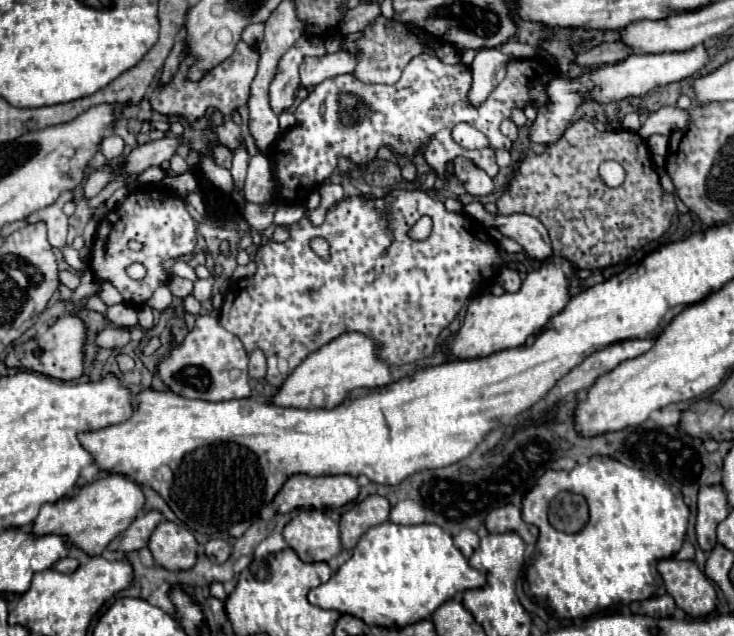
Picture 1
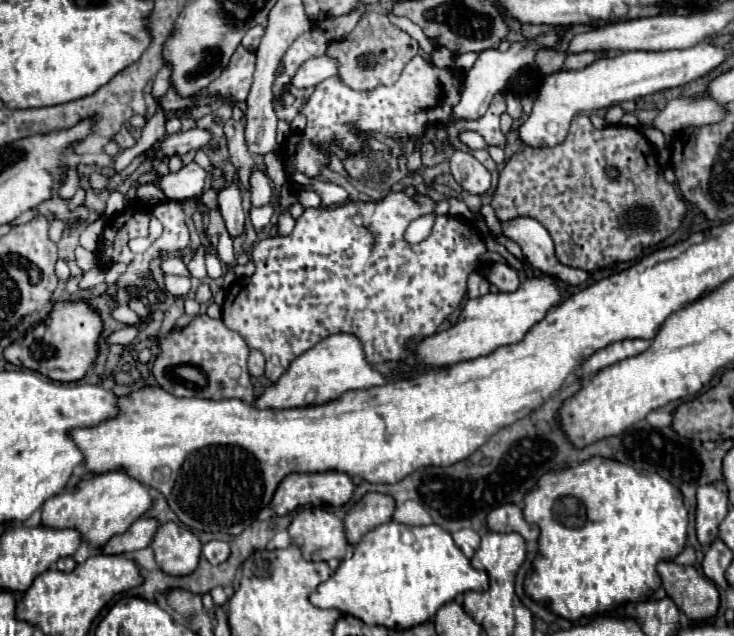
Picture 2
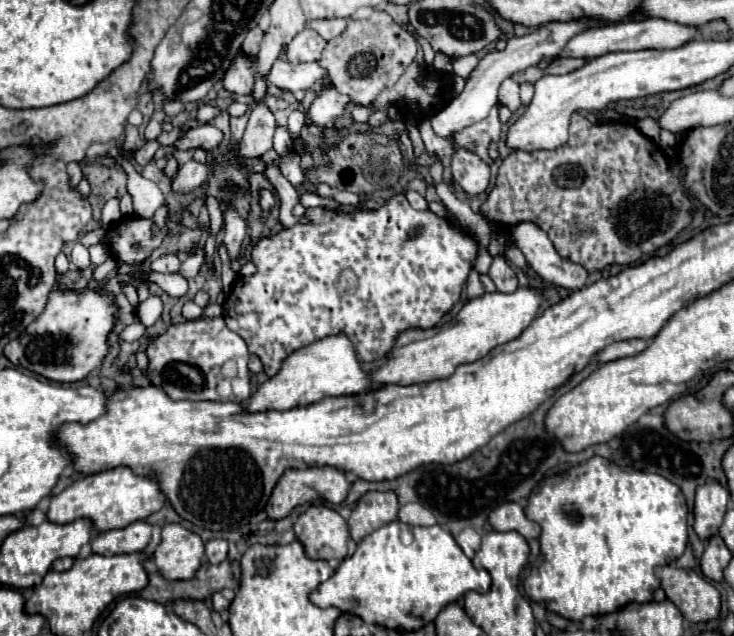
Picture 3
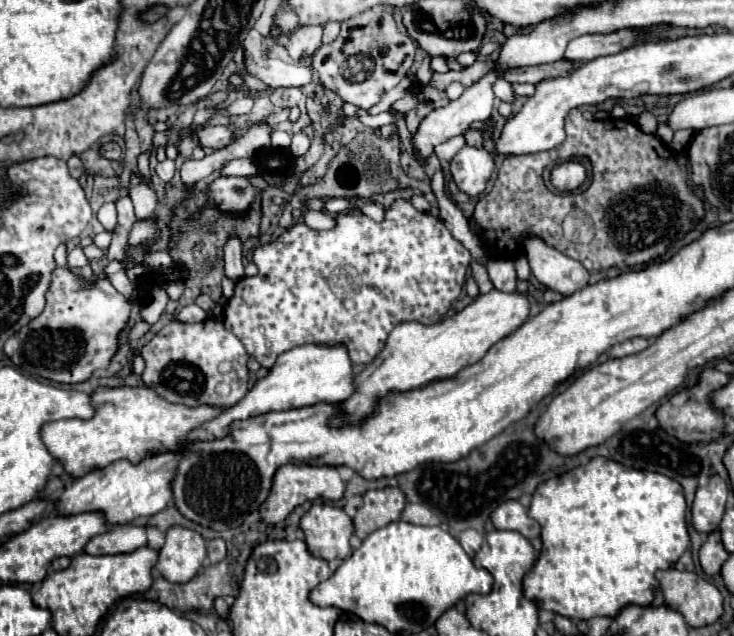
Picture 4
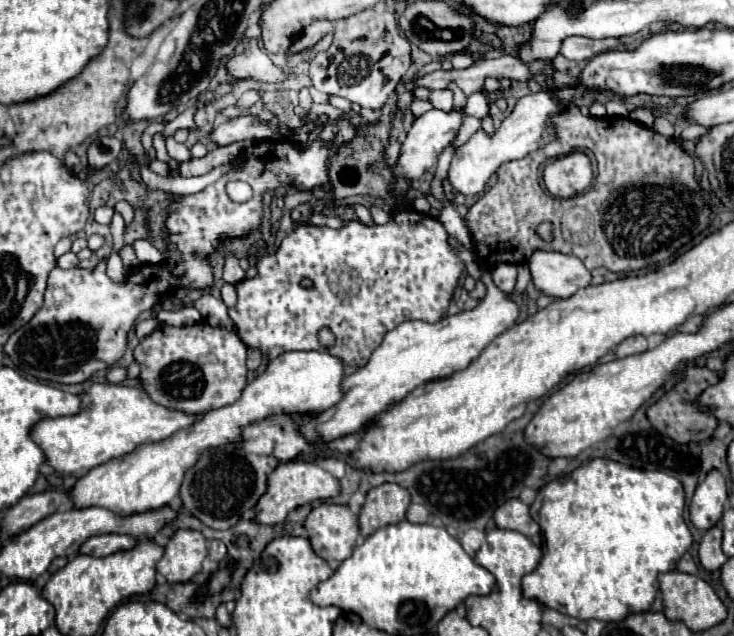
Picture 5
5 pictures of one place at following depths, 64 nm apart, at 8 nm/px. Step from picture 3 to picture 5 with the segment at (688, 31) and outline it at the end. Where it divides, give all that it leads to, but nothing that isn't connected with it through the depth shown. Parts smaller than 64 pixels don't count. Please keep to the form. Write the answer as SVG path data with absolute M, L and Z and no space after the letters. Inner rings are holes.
M572 36L572 38L562 40L560 54L566 56L568 60L580 62L580 60L588 60L588 58L592 58L608 48L614 48L616 44L618 44L616 38L612 38L612 40L584 40L584 38Z

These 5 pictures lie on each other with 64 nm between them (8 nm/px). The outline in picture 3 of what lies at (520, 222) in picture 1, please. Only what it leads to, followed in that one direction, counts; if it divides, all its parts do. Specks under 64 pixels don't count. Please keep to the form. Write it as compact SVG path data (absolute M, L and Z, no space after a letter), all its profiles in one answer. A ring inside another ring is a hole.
M522 222L516 228L510 228L512 242L522 250L530 268L546 282L566 288L566 290L580 290L586 286L588 272L566 258L562 258L554 244L536 228L536 224Z

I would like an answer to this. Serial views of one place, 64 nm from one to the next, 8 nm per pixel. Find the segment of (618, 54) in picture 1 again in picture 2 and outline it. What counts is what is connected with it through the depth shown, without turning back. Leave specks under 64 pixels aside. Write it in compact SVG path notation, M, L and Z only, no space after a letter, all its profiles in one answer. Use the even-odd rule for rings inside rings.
M582 52L582 54L572 54L564 60L564 66L562 70L582 70L586 68L588 64L592 64L596 58L600 58L604 54L594 54L594 52Z

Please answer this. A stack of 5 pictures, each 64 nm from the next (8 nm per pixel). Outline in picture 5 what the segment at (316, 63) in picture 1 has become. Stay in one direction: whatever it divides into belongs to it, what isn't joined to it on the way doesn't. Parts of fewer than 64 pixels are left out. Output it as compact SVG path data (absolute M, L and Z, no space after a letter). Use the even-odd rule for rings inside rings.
M250 40L250 46L242 54L234 54L226 58L224 68L230 76L244 80L264 80L264 82L282 82L286 78L286 72L282 66L272 64L268 54L258 46L258 40Z

